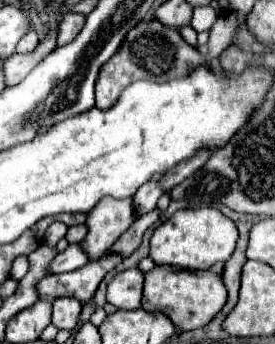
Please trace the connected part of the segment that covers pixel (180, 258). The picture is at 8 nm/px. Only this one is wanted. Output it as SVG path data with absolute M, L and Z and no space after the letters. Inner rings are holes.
M187 208L177 210L167 222L155 228L151 236L151 258L157 266L169 264L185 270L209 270L215 262L225 262L235 250L235 224L215 208Z

